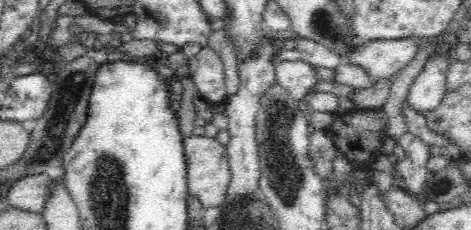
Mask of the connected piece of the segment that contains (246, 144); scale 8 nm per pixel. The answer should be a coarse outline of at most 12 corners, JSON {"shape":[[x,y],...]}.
{"shape":[[265,37],[238,64],[238,92],[223,102],[231,172],[228,203],[256,197],[260,163],[254,119],[275,86]]}

